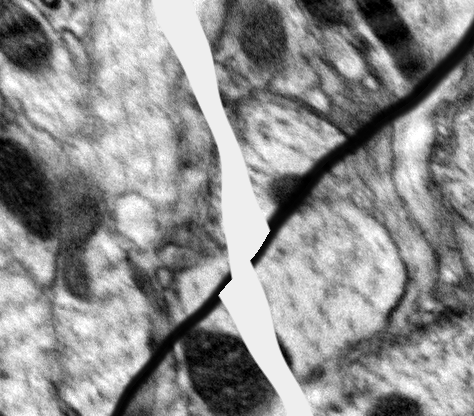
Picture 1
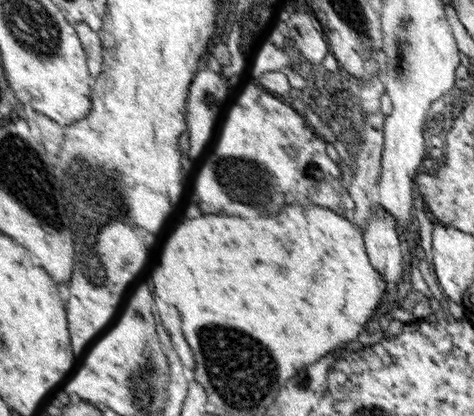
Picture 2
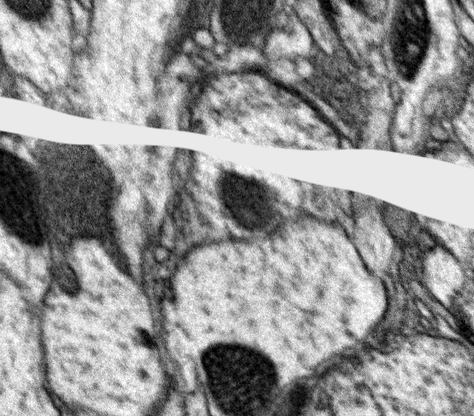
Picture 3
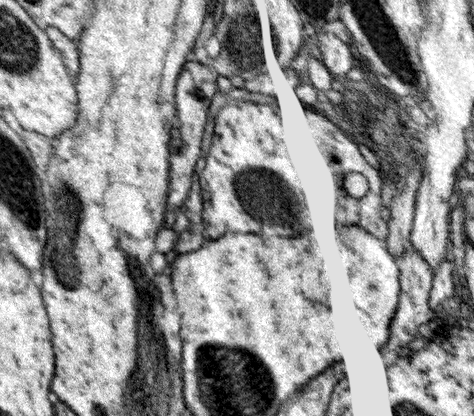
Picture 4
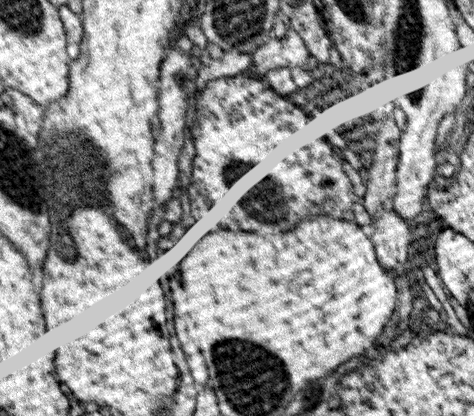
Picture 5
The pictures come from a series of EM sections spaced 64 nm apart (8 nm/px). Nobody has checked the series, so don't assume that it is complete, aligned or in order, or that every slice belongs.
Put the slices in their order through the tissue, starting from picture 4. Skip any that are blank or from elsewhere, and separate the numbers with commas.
4, 1, 2, 5, 3

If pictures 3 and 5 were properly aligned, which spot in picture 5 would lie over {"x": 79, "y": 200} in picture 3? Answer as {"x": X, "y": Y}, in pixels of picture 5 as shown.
{"x": 77, "y": 176}

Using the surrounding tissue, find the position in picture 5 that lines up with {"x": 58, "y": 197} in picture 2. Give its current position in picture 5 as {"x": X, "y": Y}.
{"x": 42, "y": 181}

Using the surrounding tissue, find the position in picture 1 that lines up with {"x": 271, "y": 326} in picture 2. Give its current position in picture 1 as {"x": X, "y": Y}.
{"x": 287, "y": 317}

